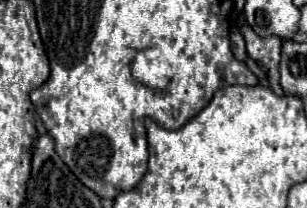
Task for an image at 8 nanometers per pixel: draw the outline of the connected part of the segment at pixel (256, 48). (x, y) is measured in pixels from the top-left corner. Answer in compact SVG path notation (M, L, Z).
M246 22L242 24L242 34L246 40L246 52L252 60L267 72L267 80L272 90L282 96L284 90L280 86L280 50L282 50L282 38L280 36L258 36Z

